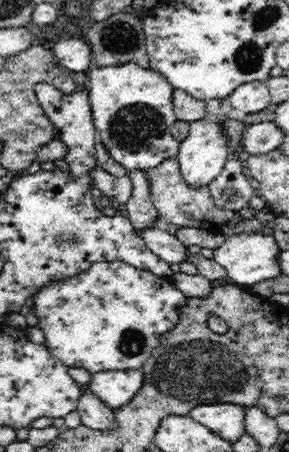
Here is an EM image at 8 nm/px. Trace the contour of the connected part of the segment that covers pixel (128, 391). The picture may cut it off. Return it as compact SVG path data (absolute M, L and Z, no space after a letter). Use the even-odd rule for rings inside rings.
M142 368L95 372L90 376L91 381L85 385L86 389L90 389L95 397L112 410L127 405L141 389L144 379Z

